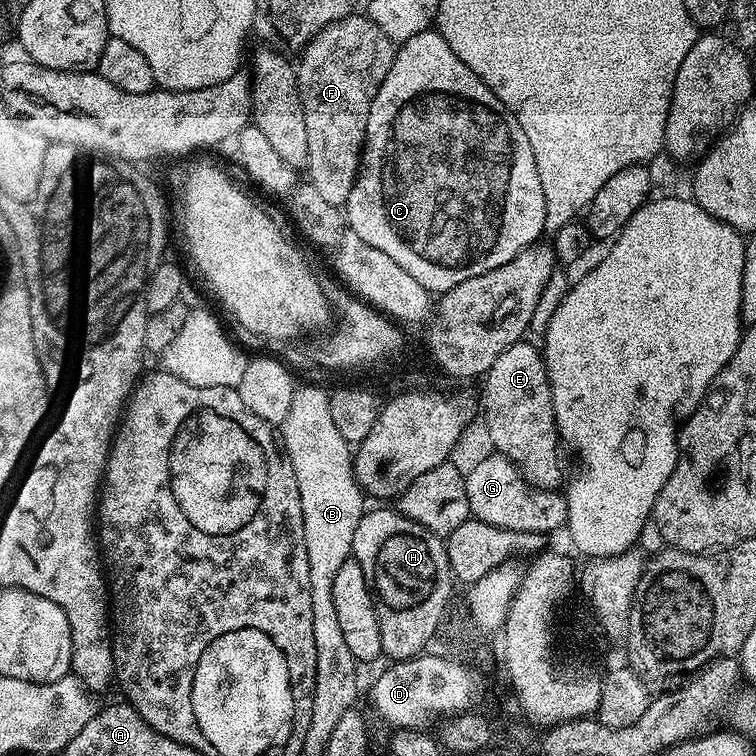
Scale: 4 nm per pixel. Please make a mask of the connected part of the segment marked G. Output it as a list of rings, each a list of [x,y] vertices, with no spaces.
[[[491,455],[482,457],[472,469],[467,469],[464,485],[469,513],[475,519],[502,530],[545,534],[556,532],[559,528],[561,531],[568,522],[567,495],[551,488],[535,488],[505,456]]]

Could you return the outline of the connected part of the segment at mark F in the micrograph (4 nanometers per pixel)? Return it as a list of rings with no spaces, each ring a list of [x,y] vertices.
[[[353,14],[326,26],[299,53],[300,64],[298,60],[295,70],[308,135],[307,179],[314,186],[314,190],[322,193],[322,198],[326,202],[337,206],[348,203],[350,190],[356,181],[356,173],[360,171],[360,158],[370,106],[394,62],[396,50],[397,45],[367,14]]]

